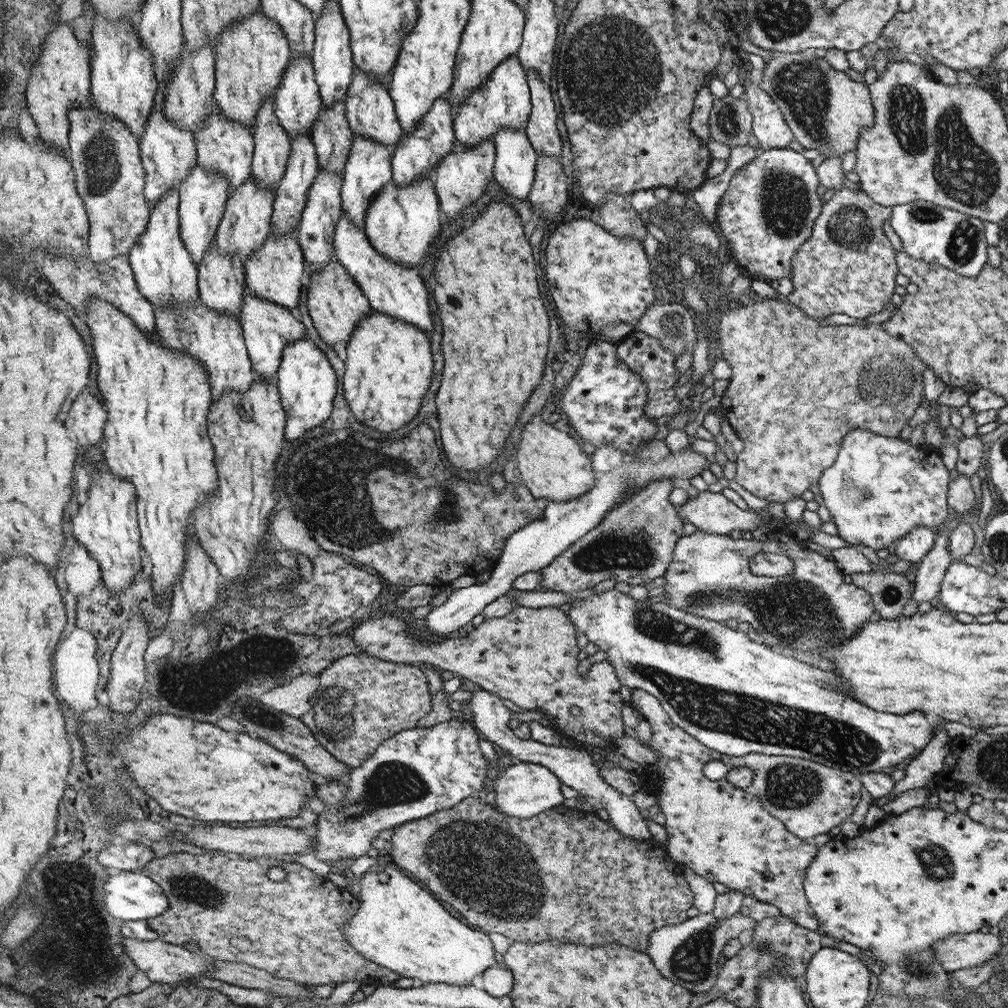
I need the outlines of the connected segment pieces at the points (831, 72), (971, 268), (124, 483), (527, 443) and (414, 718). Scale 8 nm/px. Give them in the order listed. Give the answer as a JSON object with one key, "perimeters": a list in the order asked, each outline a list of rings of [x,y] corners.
{"perimeters":[[[[815,50],[773,54],[775,58],[765,64],[759,80],[783,114],[783,122],[791,130],[793,140],[805,150],[817,150],[819,156],[825,156],[827,160],[855,152],[859,132],[873,128],[875,120],[869,88],[863,82],[851,80],[845,72],[831,68],[825,58],[815,58]]],[[[913,200],[909,204],[899,204],[891,208],[889,226],[899,236],[903,252],[913,260],[937,264],[965,278],[977,276],[987,264],[987,244],[983,238],[985,222],[973,216],[931,204],[927,200]]],[[[95,464],[95,474],[91,476],[91,484],[87,490],[87,500],[79,506],[77,514],[71,518],[71,534],[75,540],[83,544],[83,548],[91,554],[97,562],[101,580],[109,594],[117,594],[125,590],[133,576],[141,570],[139,560],[139,546],[141,546],[141,532],[137,524],[137,496],[135,488],[129,480],[111,474],[99,472],[101,464]]],[[[539,416],[531,418],[531,422],[523,428],[515,458],[517,458],[519,472],[521,472],[521,478],[519,478],[521,484],[535,498],[545,498],[547,502],[575,500],[587,494],[597,484],[591,456],[579,448],[577,438],[551,428],[551,424],[545,424]]],[[[361,652],[361,654],[349,654],[337,658],[335,662],[331,662],[329,668],[325,668],[319,674],[319,686],[315,696],[311,698],[311,710],[303,714],[299,720],[303,722],[303,726],[307,726],[307,730],[311,730],[315,740],[327,752],[331,752],[337,760],[341,760],[349,768],[359,768],[375,754],[381,742],[389,740],[397,732],[411,730],[429,722],[427,720],[429,714],[431,714],[431,696],[429,696],[427,680],[419,668],[411,664],[383,662]]]]}

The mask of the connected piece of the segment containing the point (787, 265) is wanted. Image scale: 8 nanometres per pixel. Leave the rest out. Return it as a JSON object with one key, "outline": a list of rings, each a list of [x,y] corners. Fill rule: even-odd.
{"outline":[[[763,148],[747,166],[733,174],[719,200],[715,224],[719,224],[729,242],[729,260],[751,282],[791,276],[791,260],[795,260],[795,252],[811,238],[815,220],[823,210],[815,192],[817,178],[809,160],[787,148]]]}

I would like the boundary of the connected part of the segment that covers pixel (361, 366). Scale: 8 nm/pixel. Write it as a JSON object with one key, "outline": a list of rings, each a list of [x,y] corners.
{"outline":[[[373,308],[371,314],[367,314],[357,324],[345,348],[347,362],[345,362],[345,376],[343,376],[343,400],[347,402],[353,418],[359,424],[365,424],[381,434],[387,434],[403,428],[407,422],[411,422],[417,416],[421,398],[431,382],[431,372],[433,372],[433,360],[431,360],[427,340],[429,340],[427,334],[423,334],[417,326],[385,316],[383,312],[377,312]]]}

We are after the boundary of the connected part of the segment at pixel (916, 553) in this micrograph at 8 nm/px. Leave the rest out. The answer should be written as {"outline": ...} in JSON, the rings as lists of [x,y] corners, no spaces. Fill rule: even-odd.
{"outline":[[[917,526],[907,536],[901,536],[901,540],[895,542],[895,556],[905,562],[921,562],[923,556],[933,548],[935,544],[935,530],[927,526]]]}

